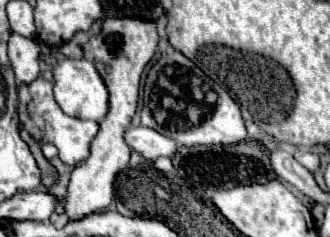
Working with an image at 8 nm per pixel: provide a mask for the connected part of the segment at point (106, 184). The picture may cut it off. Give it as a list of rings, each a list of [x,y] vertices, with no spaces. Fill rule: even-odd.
[[[107,18],[103,22],[101,34],[93,36],[85,46],[83,54],[87,60],[95,64],[99,70],[101,78],[107,84],[109,90],[109,112],[107,116],[99,122],[99,134],[91,142],[91,154],[89,158],[79,164],[69,182],[67,190],[67,204],[65,212],[69,218],[77,220],[83,218],[91,212],[101,212],[107,208],[113,200],[113,182],[115,176],[127,168],[131,148],[127,146],[123,134],[131,126],[131,120],[137,112],[137,100],[139,100],[139,82],[141,82],[141,72],[153,58],[157,50],[157,22],[153,20],[143,20],[143,18]]]

